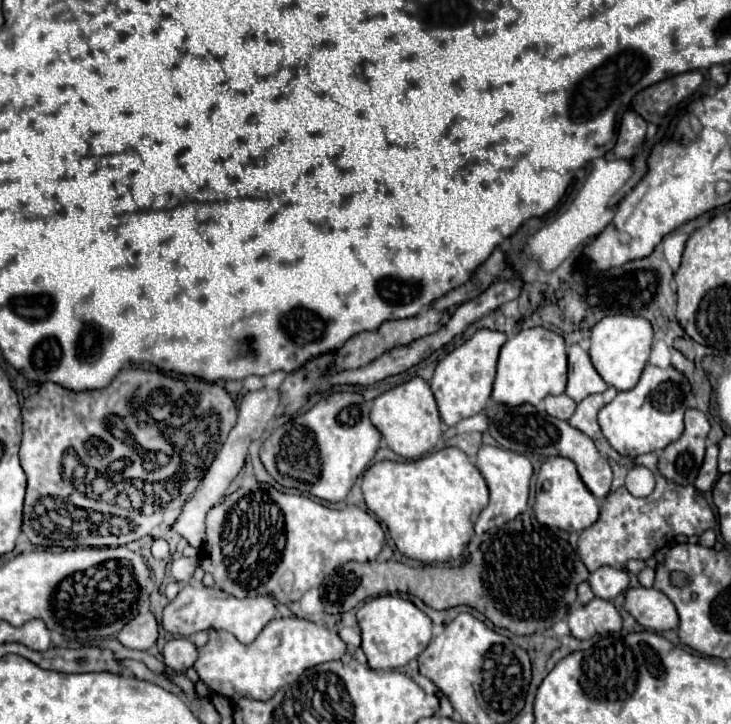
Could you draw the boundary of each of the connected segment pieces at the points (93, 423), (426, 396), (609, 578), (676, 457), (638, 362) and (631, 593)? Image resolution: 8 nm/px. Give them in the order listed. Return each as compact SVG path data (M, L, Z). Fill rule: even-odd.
M126 367L126 369L122 369L116 377L114 377L114 381L110 383L110 387L106 387L106 389L96 389L96 391L82 391L82 393L74 393L74 391L68 391L68 389L64 389L64 387L60 387L60 385L56 385L56 383L44 383L44 385L40 385L40 391L36 393L36 395L32 395L30 399L26 399L24 401L24 407L22 407L22 415L24 415L24 437L22 437L22 447L20 447L20 463L22 463L22 469L24 469L24 473L28 475L28 491L26 491L26 501L24 501L24 517L22 517L22 533L28 537L28 541L32 543L32 545L36 545L36 547L64 547L64 549L72 549L72 547L118 547L118 545L126 545L126 543L130 543L130 541L134 541L136 537L138 537L138 533L140 533L140 539L142 537L146 537L146 535L150 535L150 531L154 529L154 525L156 523L160 523L160 519L156 519L156 515L136 515L136 519L132 519L132 523L118 523L118 525L106 525L106 523L98 523L100 525L100 529L98 529L98 533L96 533L96 527L94 527L94 523L92 523L92 529L88 529L88 533L82 533L82 525L78 525L78 527L74 527L74 523L80 523L80 519L76 519L76 515L70 515L68 513L68 507L56 507L56 505L74 505L74 507L80 507L80 509L84 509L84 511L88 511L88 515L90 515L90 509L122 509L122 507L118 507L116 503L106 503L106 501L102 501L102 499L96 499L96 489L94 489L94 479L96 477L106 477L106 479L110 479L110 481L124 481L124 479L144 479L144 481L168 481L168 479L172 479L176 473L180 473L180 465L178 463L182 463L182 455L178 457L178 451L176 451L176 447L174 447L174 443L170 441L170 439L166 439L160 431L158 431L158 425L166 425L166 427L174 427L174 429L180 429L182 425L188 425L188 423L196 423L198 427L204 427L202 425L202 421L206 423L206 433L208 435L212 435L212 451L208 451L208 455L206 455L206 459L204 459L204 465L202 465L202 471L206 471L208 469L208 465L212 463L212 459L216 457L216 453L218 453L218 449L224 445L224 441L226 441L226 437L228 437L228 433L230 433L230 429L234 427L234 423L236 423L236 405L234 405L234 401L230 399L230 395L222 389L222 387L218 387L216 383L206 383L206 381L202 381L202 379L196 379L196 391L190 391L188 389L188 385L184 383L184 381L180 381L180 379L172 379L172 377L166 377L164 373L150 373L150 371L142 371L142 369L134 369L134 367ZM144 413L148 415L148 417L152 417L156 423L154 425L148 425L146 421L144 421ZM210 419L214 419L214 421L218 421L214 427L218 427L218 429L210 429L212 427L212 423L210 423ZM136 445L140 445L142 449L146 449L146 451L164 451L166 455L170 455L170 457L174 457L176 455L176 465L172 465L172 469L168 467L168 469L160 469L160 471L152 471L152 473L148 473L148 471L144 471L144 467L142 467L142 457L138 455L138 447ZM114 459L130 459L132 461L132 465L128 465L126 469L122 469L120 473L108 473L108 469L110 469L110 465L114 463Z
M414 377L408 383L402 383L396 389L390 389L376 397L372 401L370 421L380 431L386 445L404 459L420 459L436 445L436 441L442 435L442 421L438 415L434 395L430 391L430 385L420 377Z
M600 567L588 577L588 585L592 585L592 591L596 597L612 601L616 595L624 593L630 585L630 577L622 569L614 567Z
M688 409L684 415L684 433L680 439L670 443L658 461L660 473L680 485L694 483L696 473L704 461L706 437L710 431L708 417L698 409Z
M610 315L604 317L598 325L592 329L590 337L590 359L598 375L618 391L632 389L642 369L648 363L652 347L652 325L642 317L628 317L628 315Z
M636 587L626 591L626 611L646 629L668 631L678 627L678 613L672 601L658 589Z

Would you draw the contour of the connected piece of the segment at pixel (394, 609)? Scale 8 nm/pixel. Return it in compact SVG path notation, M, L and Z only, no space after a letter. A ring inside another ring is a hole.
M382 595L368 599L358 609L358 625L362 629L362 651L372 669L398 669L416 659L432 639L432 621L414 603L398 595Z

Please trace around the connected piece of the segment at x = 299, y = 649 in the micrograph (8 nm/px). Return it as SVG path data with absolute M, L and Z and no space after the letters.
M322 585L308 589L298 601L294 603L277 604L277 613L274 618L264 627L264 631L258 635L258 639L250 645L242 645L234 635L226 633L226 631L210 631L210 641L200 647L200 657L194 665L200 681L204 681L208 685L208 689L212 693L218 693L222 697L228 697L230 701L238 701L240 697L248 697L248 699L258 699L258 701L268 701L274 697L274 693L278 689L282 689L284 685L296 681L296 677L300 677L306 669L316 667L320 663L326 661L338 661L342 659L342 655L346 653L346 643L330 629L326 629L327 621L338 621L337 615L327 615L324 611L324 601L322 601Z

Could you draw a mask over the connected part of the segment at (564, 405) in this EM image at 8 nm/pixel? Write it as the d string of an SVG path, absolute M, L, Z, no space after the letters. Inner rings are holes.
M556 395L544 399L544 411L556 419L570 419L576 409L576 403L568 395Z

